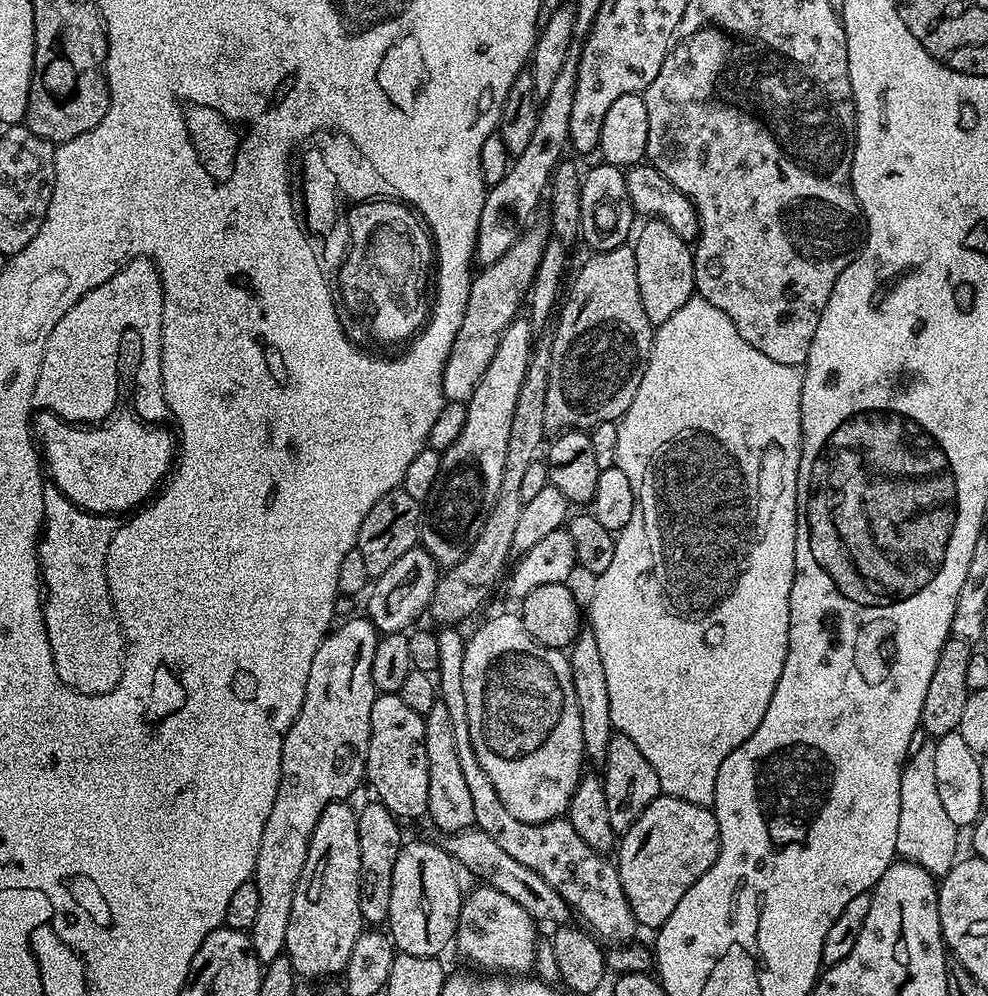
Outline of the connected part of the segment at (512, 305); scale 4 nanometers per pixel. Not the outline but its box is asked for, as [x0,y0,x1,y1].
[444,230,546,401]

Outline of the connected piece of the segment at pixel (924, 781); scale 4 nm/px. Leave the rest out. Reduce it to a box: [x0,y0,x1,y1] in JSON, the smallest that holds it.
[896,743,960,876]

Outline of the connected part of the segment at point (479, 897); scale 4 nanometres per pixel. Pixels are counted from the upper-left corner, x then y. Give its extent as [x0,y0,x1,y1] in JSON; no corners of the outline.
[454,886,537,974]

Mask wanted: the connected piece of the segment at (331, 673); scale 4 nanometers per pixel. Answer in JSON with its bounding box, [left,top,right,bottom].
[250,618,378,966]

